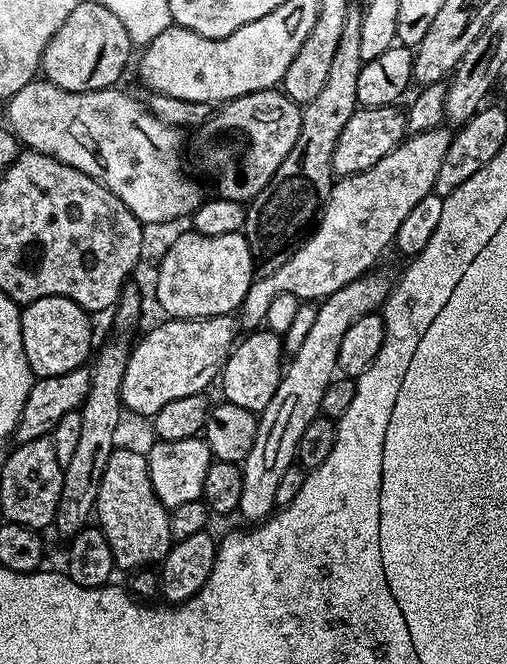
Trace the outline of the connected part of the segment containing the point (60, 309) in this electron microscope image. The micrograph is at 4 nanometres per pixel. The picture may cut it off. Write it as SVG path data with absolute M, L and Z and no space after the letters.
M65 296L38 298L23 305L20 313L22 344L33 377L61 376L85 367L94 352L92 320L93 317L82 306L78 306L78 302Z

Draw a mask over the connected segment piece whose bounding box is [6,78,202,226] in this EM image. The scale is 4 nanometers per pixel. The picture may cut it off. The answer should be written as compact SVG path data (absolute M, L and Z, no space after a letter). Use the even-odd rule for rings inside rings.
M31 80L18 94L9 96L7 127L21 145L31 151L41 152L58 158L74 170L82 170L102 186L106 186L138 218L141 224L168 224L171 220L191 217L200 207L202 195L200 188L184 173L180 165L181 129L162 122L148 107L140 104L132 96L119 92L119 87L103 88L93 92L67 92L54 86L49 80Z

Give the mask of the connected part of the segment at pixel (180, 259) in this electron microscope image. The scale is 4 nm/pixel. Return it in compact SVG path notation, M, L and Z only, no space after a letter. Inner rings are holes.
M187 230L168 248L156 276L156 300L168 318L206 320L239 309L254 279L254 261L243 232L207 236Z

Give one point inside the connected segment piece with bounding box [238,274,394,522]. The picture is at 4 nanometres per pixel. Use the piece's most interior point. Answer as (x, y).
(296, 403)

